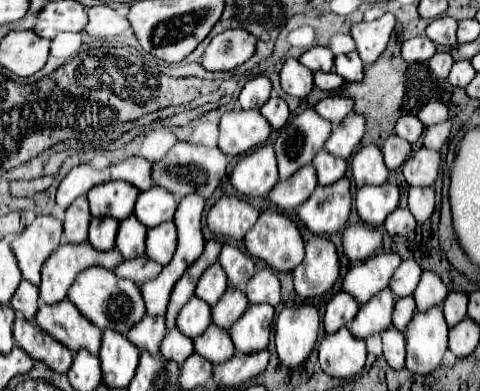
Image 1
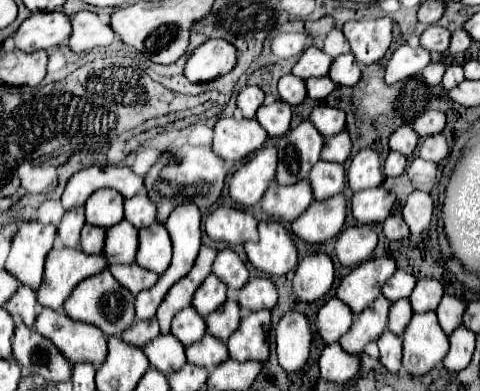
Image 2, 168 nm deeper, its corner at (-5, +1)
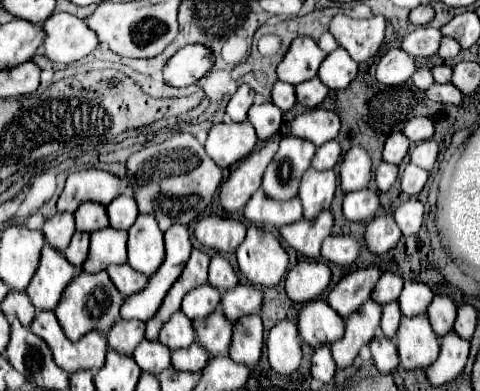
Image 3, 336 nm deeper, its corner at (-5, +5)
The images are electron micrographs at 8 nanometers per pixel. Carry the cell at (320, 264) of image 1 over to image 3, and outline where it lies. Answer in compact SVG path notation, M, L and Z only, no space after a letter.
M302 259L286 275L286 295L296 303L320 297L330 285L330 269L324 261Z

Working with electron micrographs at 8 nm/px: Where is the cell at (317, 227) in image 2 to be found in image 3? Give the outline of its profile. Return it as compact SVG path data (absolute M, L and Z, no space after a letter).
M324 211L312 221L296 221L292 225L284 225L278 229L282 239L300 255L318 259L320 257L320 245L332 231L332 213Z

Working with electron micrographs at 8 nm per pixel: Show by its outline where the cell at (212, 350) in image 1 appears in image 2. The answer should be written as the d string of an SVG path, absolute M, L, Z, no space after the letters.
M206 333L200 341L186 347L186 359L200 367L214 369L222 361L230 359L230 355L228 355L228 347L224 341L210 337L210 333Z

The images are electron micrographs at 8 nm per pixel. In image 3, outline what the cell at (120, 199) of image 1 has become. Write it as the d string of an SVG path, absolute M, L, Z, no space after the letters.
M92 201L80 205L74 213L74 219L76 219L76 231L84 233L94 233L108 227L108 215L104 213L104 205L96 205Z

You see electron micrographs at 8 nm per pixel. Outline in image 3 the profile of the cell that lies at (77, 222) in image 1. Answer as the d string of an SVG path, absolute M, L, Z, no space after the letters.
M56 213L50 221L44 223L42 233L46 243L50 243L56 251L64 251L68 241L74 235L74 215L72 213Z

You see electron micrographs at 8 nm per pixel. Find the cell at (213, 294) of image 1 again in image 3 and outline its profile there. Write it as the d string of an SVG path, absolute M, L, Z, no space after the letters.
M206 283L206 285L200 285L200 287L192 289L192 291L184 297L180 311L182 311L188 319L196 321L196 319L208 317L208 315L218 307L218 303L220 303L220 291L212 289L212 287Z

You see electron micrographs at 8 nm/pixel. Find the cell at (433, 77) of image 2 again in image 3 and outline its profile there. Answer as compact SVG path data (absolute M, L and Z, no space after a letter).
M420 67L420 69L412 75L412 83L414 83L418 89L422 89L422 91L428 89L428 85L434 83L430 69L428 69L428 67Z

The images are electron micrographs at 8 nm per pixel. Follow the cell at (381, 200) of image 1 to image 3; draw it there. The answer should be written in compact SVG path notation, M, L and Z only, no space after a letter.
M370 189L348 193L344 195L344 203L342 203L344 217L348 221L370 221L376 215L378 207L380 207L378 193Z

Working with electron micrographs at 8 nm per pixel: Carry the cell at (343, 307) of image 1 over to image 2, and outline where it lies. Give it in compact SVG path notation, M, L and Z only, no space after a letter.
M338 297L326 301L318 311L318 333L326 343L336 343L352 325L352 311Z

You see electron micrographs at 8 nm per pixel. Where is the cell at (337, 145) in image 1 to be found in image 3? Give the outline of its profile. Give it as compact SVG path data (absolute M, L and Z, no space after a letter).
M334 139L334 141L328 141L322 147L318 147L318 151L316 151L314 159L312 159L312 167L316 171L334 169L338 159L340 159L340 143Z

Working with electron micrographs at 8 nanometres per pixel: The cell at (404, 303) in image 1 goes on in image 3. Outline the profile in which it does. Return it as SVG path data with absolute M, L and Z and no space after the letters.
M388 303L382 307L382 333L388 337L388 339L394 339L396 337L396 329L400 325L400 319L402 319L402 313L400 313L400 307L394 303Z

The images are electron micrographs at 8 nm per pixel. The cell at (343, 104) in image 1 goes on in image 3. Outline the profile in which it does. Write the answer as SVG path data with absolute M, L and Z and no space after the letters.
M312 109L298 115L290 123L290 129L286 131L286 135L306 139L316 147L320 147L322 143L336 139L338 131L340 131L340 119L336 117L336 113L324 111L324 109Z

